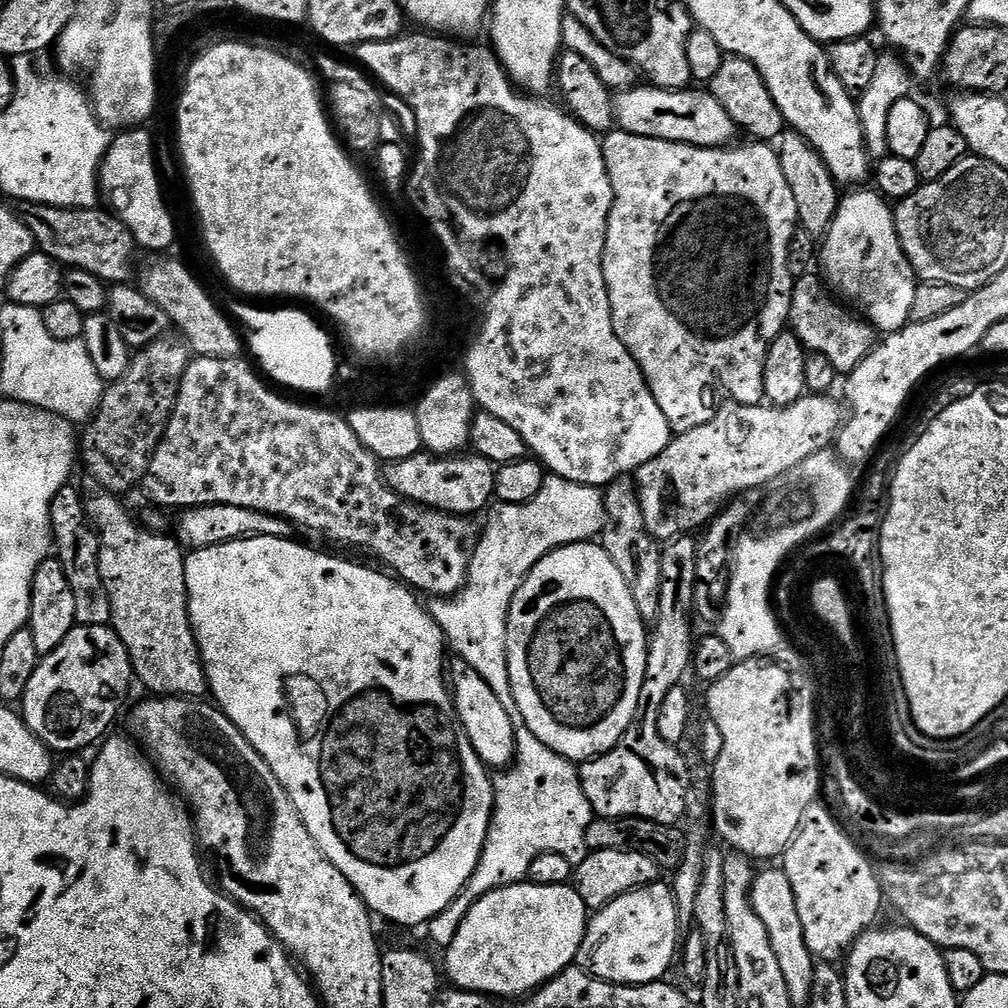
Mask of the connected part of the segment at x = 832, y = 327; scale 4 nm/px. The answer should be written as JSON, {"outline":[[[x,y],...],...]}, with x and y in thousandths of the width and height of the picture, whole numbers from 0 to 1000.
{"outline":[[[810,272],[795,274],[787,281],[784,325],[802,349],[815,351],[831,371],[846,369],[871,340],[870,326],[856,313],[838,305]]]}

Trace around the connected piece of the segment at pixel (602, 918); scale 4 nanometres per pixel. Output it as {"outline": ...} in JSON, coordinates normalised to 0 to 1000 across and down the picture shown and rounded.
{"outline":[[[652,875],[649,877],[642,877],[639,881],[630,881],[625,883],[621,887],[617,887],[613,891],[609,891],[609,895],[605,895],[600,901],[588,904],[583,914],[583,922],[579,924],[579,930],[577,931],[577,938],[573,942],[571,947],[571,956],[577,962],[581,962],[589,970],[594,972],[603,972],[607,976],[647,976],[650,972],[659,972],[662,969],[663,959],[667,956],[667,951],[672,951],[673,938],[677,933],[677,918],[673,911],[673,903],[671,902],[671,896],[669,895],[669,887],[666,880],[662,876]]]}

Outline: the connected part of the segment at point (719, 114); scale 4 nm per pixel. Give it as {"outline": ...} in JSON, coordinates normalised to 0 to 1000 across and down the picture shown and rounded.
{"outline":[[[632,85],[612,91],[609,95],[609,123],[614,130],[633,133],[637,137],[653,137],[674,143],[688,143],[693,147],[716,147],[727,142],[732,135],[728,117],[720,113],[716,101],[706,95],[705,90],[687,91],[688,89],[668,89],[650,85]]]}

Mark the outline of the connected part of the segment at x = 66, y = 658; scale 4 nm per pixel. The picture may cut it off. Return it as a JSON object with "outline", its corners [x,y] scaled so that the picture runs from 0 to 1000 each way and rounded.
{"outline":[[[81,619],[62,633],[58,645],[41,654],[18,702],[26,721],[53,747],[79,748],[90,738],[98,739],[112,725],[111,717],[131,679],[133,683],[129,649],[115,624],[106,619]]]}

